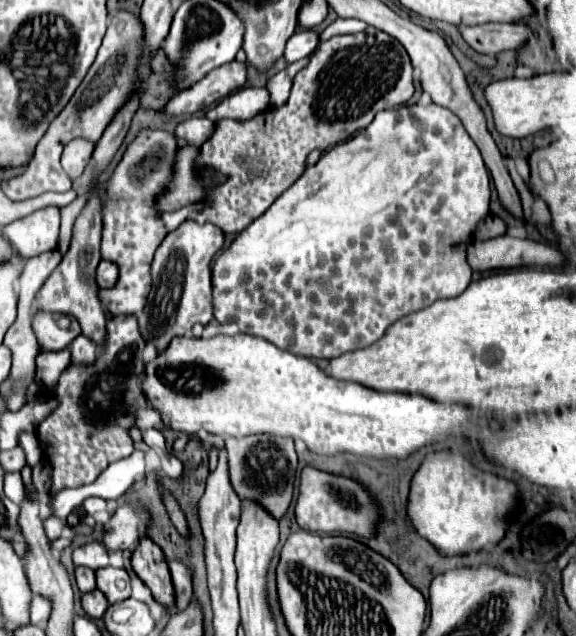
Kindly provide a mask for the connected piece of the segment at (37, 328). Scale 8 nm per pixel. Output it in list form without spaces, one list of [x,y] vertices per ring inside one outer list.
[[[38,312],[32,320],[36,338],[44,350],[62,350],[66,348],[82,330],[76,318],[70,318],[68,328],[60,328],[58,320],[62,316],[54,312]]]

